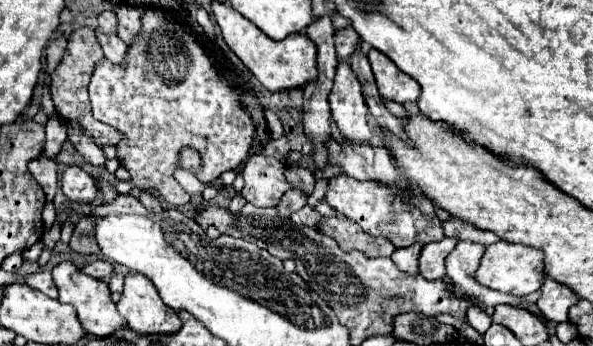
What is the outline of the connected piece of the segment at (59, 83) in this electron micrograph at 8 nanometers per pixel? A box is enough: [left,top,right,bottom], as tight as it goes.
[52,28,122,148]

